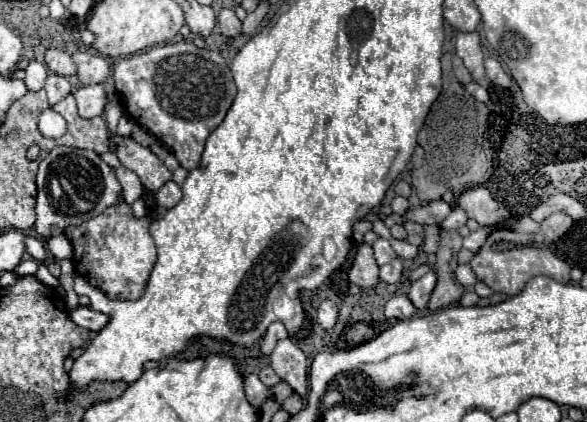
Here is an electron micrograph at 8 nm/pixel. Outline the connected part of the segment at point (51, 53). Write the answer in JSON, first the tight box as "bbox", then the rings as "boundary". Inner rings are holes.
{"bbox":[44,48,76,76],"boundary":[[[50,48],[50,50],[46,50],[44,60],[46,60],[48,70],[52,70],[52,72],[56,72],[60,76],[74,76],[76,74],[76,66],[74,66],[70,54],[64,52],[64,50]]]}

